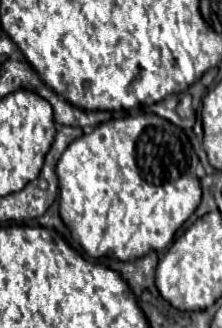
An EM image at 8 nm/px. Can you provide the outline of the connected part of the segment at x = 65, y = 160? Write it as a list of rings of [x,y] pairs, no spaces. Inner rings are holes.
[[[140,113],[138,115],[127,115],[120,119],[111,119],[98,125],[92,133],[86,133],[80,139],[72,141],[70,147],[58,159],[56,173],[58,173],[58,181],[60,181],[60,217],[62,217],[64,225],[70,229],[72,239],[94,259],[104,257],[104,251],[112,251],[120,261],[134,261],[138,257],[148,255],[150,251],[162,251],[172,243],[174,233],[196,211],[196,207],[200,203],[200,181],[198,181],[198,175],[196,175],[196,167],[198,167],[198,157],[196,157],[188,137],[186,137],[186,133],[180,127],[172,125],[170,121],[158,117],[156,113]]]

